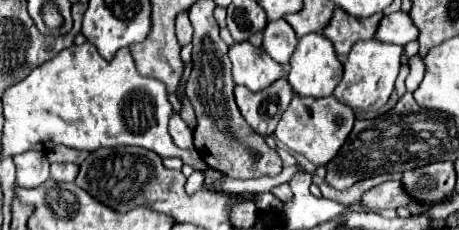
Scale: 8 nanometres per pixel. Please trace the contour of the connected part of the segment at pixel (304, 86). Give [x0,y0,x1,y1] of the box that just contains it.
[288,34,342,98]

